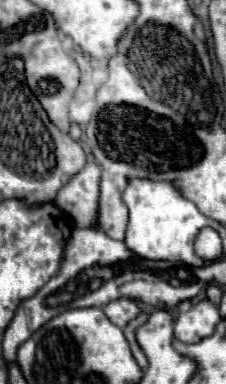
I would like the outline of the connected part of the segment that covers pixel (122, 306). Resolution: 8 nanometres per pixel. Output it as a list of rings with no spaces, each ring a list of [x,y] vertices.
[[[128,298],[112,300],[112,302],[108,302],[106,306],[102,306],[102,310],[104,310],[106,318],[108,318],[112,324],[120,326],[120,328],[124,328],[124,326],[128,324],[128,320],[132,320],[134,316],[140,314],[140,308],[138,308],[132,300],[128,300]]]

